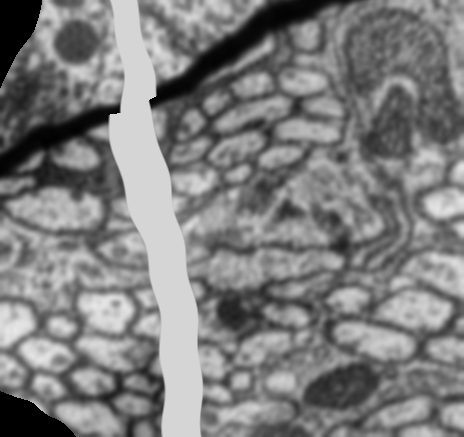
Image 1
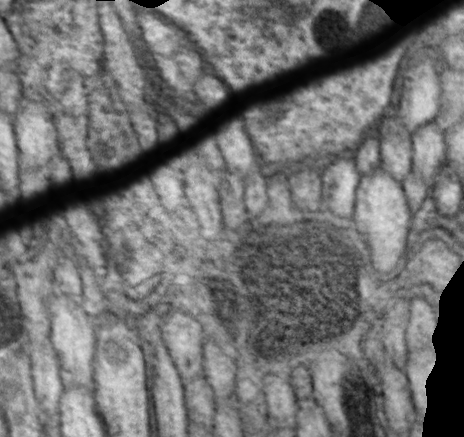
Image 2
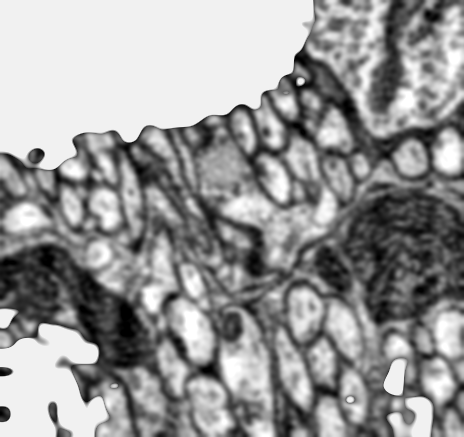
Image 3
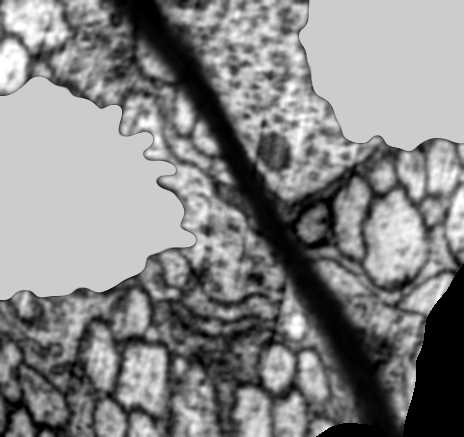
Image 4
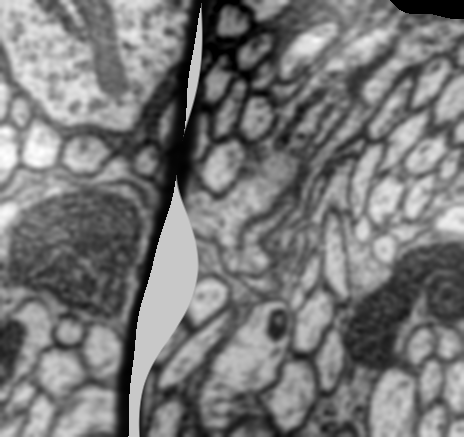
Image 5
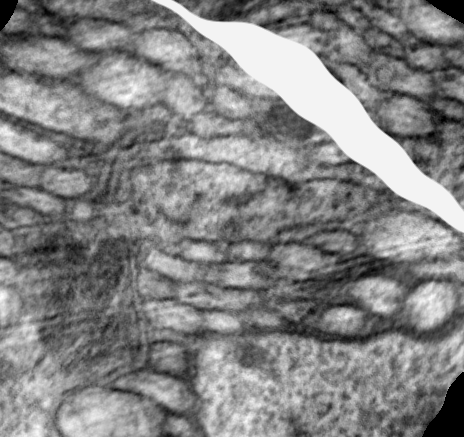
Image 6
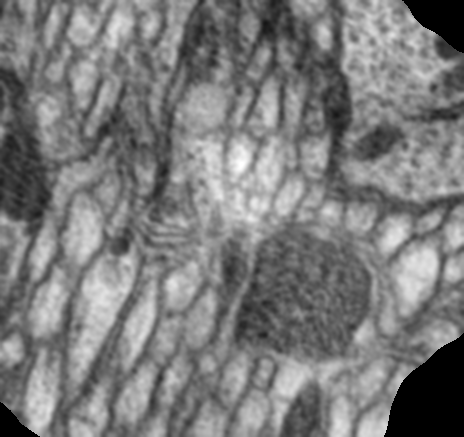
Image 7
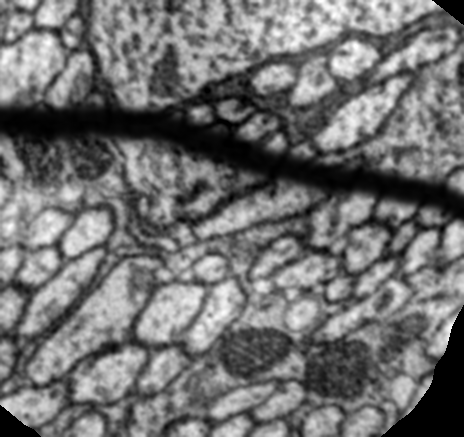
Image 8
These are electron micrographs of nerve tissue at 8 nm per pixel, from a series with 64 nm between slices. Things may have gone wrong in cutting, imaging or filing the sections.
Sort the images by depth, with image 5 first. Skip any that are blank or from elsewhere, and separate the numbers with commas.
5, 3, 7, 2, 8, 1, 6, 4

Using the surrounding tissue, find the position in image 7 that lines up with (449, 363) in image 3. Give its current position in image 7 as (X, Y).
(275, 398)

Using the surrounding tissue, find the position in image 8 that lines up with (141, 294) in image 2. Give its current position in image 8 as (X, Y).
(155, 216)

